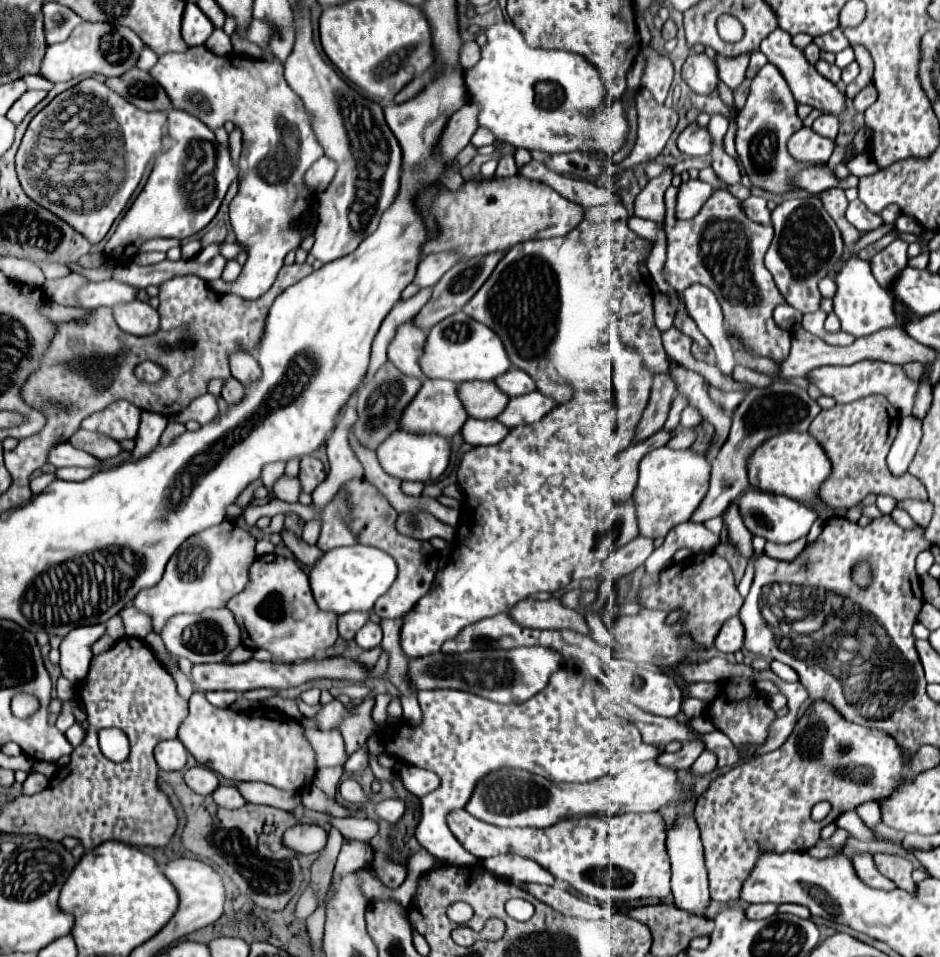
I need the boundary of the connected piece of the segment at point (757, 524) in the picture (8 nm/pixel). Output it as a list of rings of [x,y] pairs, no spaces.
[[[748,492],[742,496],[740,516],[744,518],[746,528],[754,536],[762,536],[776,544],[790,544],[802,536],[808,536],[808,532],[816,520],[816,514],[810,508],[800,506],[800,502],[792,502],[792,498],[774,496],[774,494],[758,494],[758,492]]]

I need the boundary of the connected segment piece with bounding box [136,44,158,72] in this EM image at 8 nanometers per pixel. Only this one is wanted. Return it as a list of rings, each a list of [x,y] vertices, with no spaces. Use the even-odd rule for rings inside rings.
[[[144,44],[144,50],[140,52],[140,58],[138,58],[138,64],[136,64],[136,66],[138,66],[140,70],[148,72],[148,70],[156,64],[156,60],[158,60],[158,56],[154,54],[154,50],[152,50],[150,46],[146,46],[146,44]]]

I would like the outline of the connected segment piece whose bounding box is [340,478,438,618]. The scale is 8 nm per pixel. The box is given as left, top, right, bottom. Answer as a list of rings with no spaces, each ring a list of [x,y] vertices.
[[[352,478],[340,486],[340,490],[348,490],[352,494],[352,534],[356,534],[356,540],[366,546],[380,548],[388,552],[398,566],[396,582],[388,588],[388,592],[378,598],[374,604],[374,610],[380,618],[398,618],[404,616],[412,606],[430,590],[430,584],[438,572],[438,554],[432,548],[430,542],[420,542],[414,538],[406,538],[400,532],[396,532],[394,522],[398,512],[390,506],[390,502],[378,492],[376,486],[372,486],[364,478]]]

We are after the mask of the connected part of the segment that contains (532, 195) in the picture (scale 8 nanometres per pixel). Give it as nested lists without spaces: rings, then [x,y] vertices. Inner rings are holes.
[[[526,176],[490,178],[482,182],[464,182],[460,192],[440,192],[432,214],[440,224],[440,236],[422,246],[422,254],[458,250],[462,258],[474,258],[498,250],[510,250],[514,244],[532,238],[566,236],[584,218],[584,206],[574,204],[554,192],[550,186]]]

